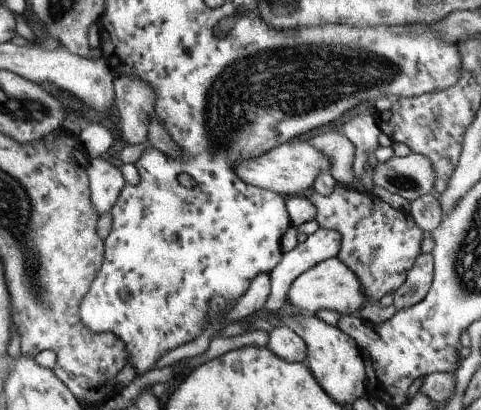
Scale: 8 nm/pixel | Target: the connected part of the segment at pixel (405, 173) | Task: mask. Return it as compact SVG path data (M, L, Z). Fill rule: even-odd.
M419 153L403 157L393 155L369 171L377 189L385 189L409 202L433 192L433 167L429 159Z

